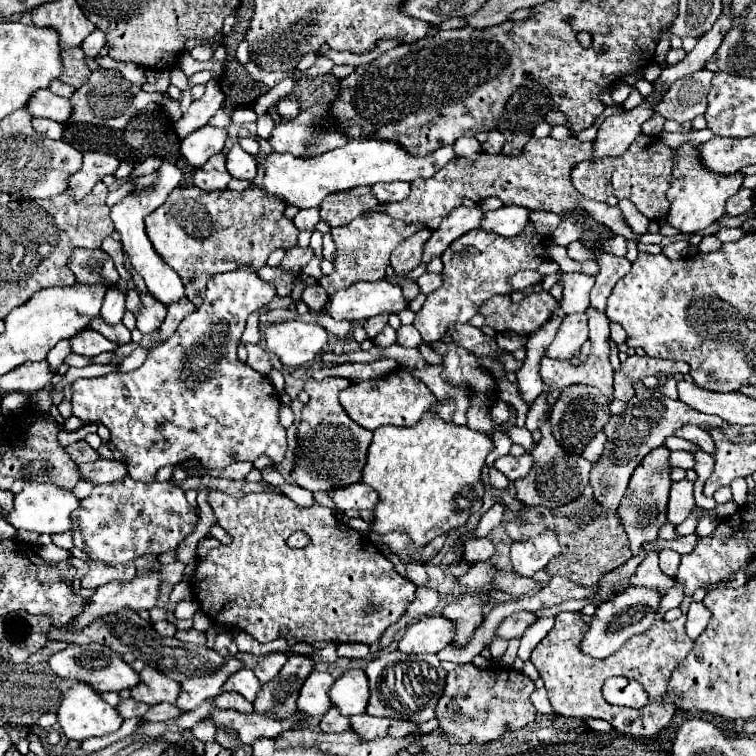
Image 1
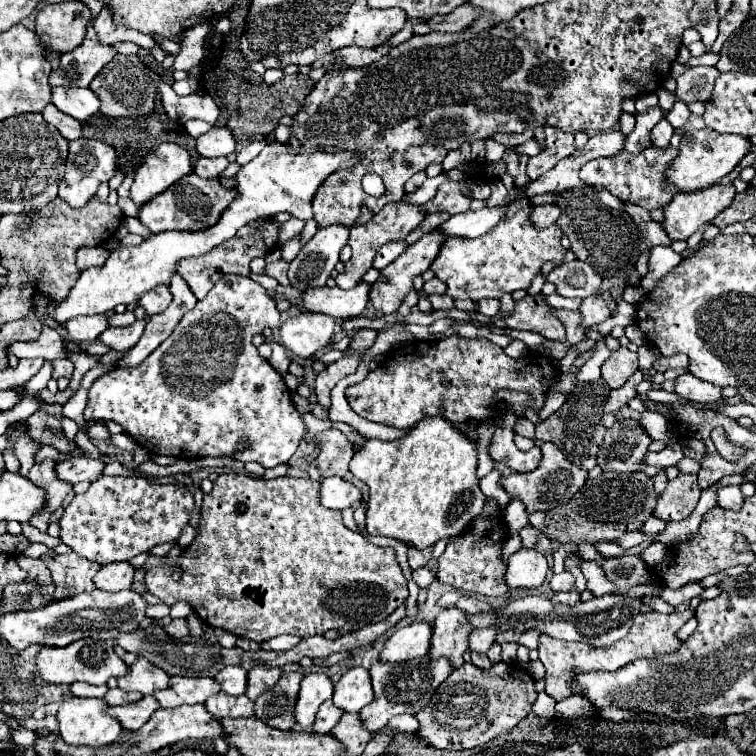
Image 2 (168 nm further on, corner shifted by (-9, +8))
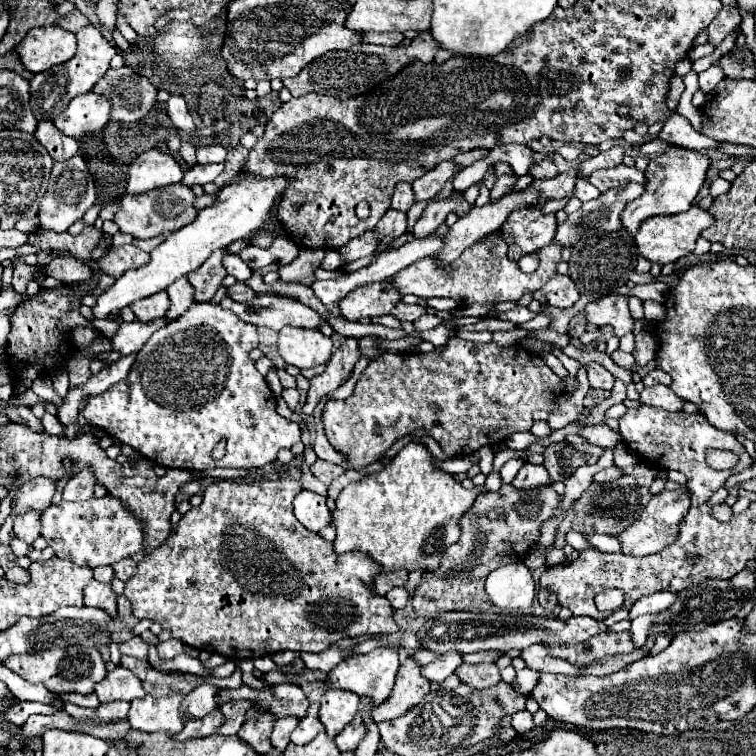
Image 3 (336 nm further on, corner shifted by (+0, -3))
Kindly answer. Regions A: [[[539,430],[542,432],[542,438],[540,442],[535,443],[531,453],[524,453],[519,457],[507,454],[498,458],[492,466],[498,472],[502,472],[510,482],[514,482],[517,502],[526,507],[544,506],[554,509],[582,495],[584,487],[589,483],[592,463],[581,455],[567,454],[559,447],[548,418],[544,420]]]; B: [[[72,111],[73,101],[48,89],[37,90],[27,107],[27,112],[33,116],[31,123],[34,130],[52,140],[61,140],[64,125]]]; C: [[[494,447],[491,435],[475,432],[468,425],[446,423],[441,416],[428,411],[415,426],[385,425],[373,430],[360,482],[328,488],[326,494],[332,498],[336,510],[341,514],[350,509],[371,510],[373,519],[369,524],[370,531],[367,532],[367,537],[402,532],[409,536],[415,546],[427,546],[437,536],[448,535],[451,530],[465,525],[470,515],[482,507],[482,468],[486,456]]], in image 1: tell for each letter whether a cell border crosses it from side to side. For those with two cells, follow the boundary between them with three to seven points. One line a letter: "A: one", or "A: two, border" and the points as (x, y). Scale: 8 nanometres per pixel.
A: two, border (531, 453), (532, 464), (529, 471), (525, 476), (514, 482)
B: two, border (33, 117), (46, 117), (63, 125)
C: two, border (360, 483), (364, 483), (376, 492), (377, 502), (371, 511)

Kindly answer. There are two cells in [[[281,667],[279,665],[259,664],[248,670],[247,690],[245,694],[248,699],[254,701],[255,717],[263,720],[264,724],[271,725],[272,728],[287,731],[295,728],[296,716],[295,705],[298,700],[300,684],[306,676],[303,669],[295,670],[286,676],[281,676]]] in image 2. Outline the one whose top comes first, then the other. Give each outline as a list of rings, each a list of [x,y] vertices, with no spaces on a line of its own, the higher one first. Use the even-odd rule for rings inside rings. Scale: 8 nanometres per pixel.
[[[259,664],[248,670],[247,690],[245,694],[248,699],[255,700],[262,692],[267,689],[274,688],[281,679],[281,667],[279,665],[263,665]]]
[[[303,669],[281,676],[274,688],[267,689],[254,700],[255,717],[279,730],[295,728],[295,705],[305,676]]]

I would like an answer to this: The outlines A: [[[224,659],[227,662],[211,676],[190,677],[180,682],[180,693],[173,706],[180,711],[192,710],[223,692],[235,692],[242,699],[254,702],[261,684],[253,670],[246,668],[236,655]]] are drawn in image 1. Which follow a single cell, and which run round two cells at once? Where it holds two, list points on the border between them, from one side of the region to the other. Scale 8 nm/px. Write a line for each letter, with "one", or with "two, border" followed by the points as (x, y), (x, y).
A: two, border (244, 667), (237, 669), (225, 681), (221, 686), (223, 691)

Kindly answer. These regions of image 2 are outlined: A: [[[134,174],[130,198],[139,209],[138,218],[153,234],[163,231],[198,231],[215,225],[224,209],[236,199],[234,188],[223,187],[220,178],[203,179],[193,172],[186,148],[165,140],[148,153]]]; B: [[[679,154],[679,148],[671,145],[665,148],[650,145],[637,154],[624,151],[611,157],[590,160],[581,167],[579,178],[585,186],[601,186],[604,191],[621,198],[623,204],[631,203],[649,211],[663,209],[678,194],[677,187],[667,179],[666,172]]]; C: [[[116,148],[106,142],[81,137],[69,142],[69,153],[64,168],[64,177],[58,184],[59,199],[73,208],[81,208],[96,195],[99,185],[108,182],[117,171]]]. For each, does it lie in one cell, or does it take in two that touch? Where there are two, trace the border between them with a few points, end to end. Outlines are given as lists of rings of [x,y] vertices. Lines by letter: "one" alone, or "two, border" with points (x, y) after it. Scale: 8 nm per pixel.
A: two, border (192, 172), (183, 175), (163, 191), (149, 199), (139, 209)
B: one
C: one

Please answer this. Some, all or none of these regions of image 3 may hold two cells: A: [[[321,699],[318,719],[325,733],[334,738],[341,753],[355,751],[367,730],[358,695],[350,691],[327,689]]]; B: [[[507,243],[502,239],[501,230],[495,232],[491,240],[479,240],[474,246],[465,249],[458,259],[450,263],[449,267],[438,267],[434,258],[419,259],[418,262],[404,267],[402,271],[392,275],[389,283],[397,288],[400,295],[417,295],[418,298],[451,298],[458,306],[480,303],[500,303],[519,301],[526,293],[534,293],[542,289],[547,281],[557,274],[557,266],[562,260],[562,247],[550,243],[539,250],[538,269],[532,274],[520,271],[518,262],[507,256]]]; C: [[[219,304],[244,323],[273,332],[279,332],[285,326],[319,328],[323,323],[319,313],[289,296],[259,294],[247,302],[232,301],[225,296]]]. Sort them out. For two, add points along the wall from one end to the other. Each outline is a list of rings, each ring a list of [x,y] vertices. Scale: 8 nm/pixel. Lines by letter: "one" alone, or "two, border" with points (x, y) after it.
A: two, border (360, 711), (348, 724), (334, 738)
B: one
C: one

